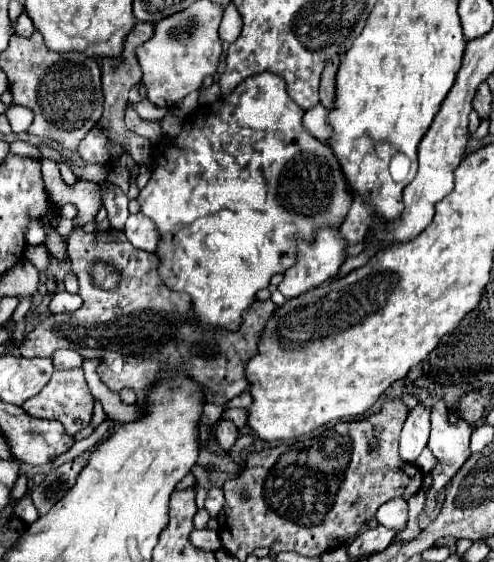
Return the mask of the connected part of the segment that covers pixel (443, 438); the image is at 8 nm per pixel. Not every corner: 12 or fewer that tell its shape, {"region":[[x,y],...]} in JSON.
{"region":[[443,401],[433,405],[429,449],[437,465],[429,471],[435,495],[471,455],[473,429],[465,421],[449,423]]}

